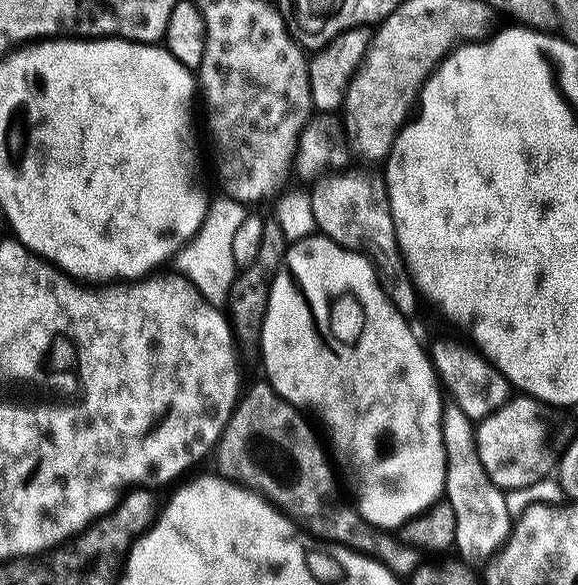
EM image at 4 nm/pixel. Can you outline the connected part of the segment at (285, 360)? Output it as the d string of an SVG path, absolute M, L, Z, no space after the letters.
M314 236L303 237L300 241L292 240L288 244L287 253L283 256L283 266L271 280L267 310L263 316L263 324L257 333L259 345L263 348L263 369L267 372L265 381L266 384L275 388L277 395L281 395L296 409L306 411L312 418L319 417L320 423L327 428L326 440L329 442L330 452L337 465L337 460L339 460L338 468L340 470L343 468L347 472L348 479L351 480L351 489L355 492L353 501L359 513L371 525L376 525L379 529L395 531L400 525L416 517L418 513L424 513L429 506L434 505L444 496L445 463L447 462L443 442L445 397L441 392L440 382L436 378L435 368L431 366L431 358L423 345L424 342L417 335L413 335L411 321L403 317L401 311L397 311L397 307L389 303L383 284L379 282L379 275L375 272L375 266L362 253L355 253L351 249L341 247L328 237Z

